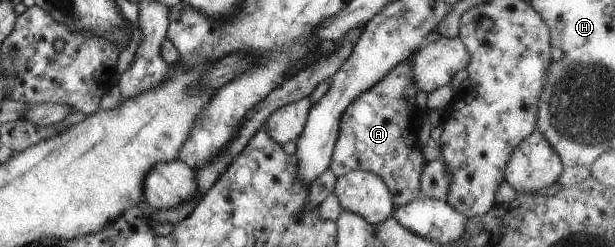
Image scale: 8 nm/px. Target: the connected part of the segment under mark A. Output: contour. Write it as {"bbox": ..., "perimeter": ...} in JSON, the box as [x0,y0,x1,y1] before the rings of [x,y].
{"bbox":[329,57,425,207],"perimeter":[[[410,57],[394,64],[386,75],[357,95],[344,108],[334,142],[329,171],[336,177],[355,169],[366,170],[384,180],[391,193],[394,207],[420,197],[419,177],[425,163],[417,148],[420,113],[417,111],[409,63]]]}

